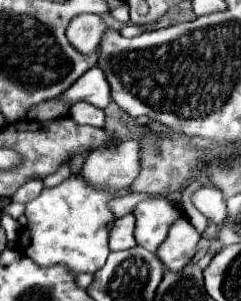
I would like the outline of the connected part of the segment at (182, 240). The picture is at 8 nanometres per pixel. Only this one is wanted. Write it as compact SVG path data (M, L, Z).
M180 216L178 222L170 226L170 232L158 246L156 254L166 270L182 270L182 266L186 266L186 262L194 258L198 240L200 234L196 232L196 228L188 222L186 216Z

